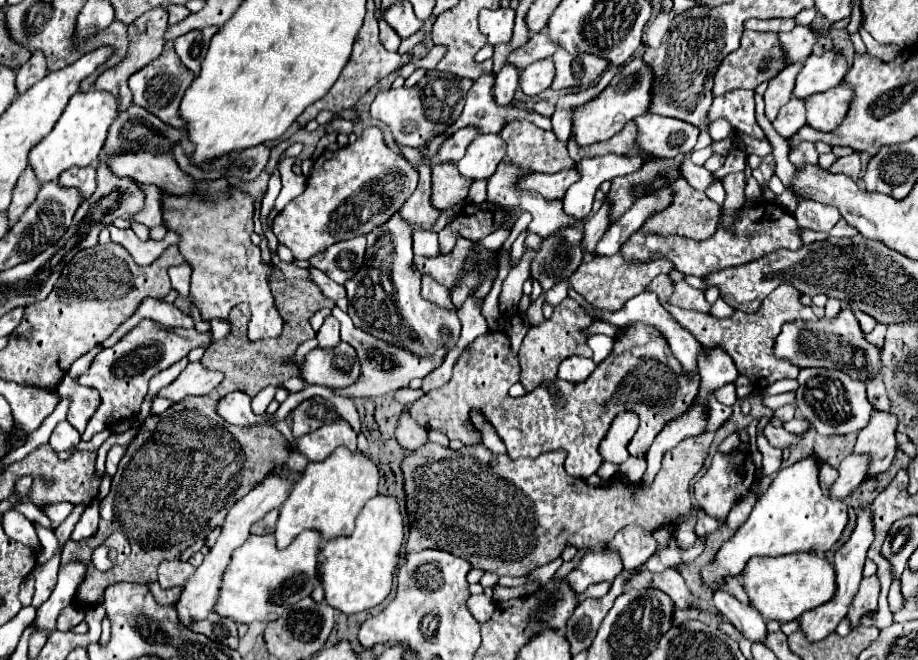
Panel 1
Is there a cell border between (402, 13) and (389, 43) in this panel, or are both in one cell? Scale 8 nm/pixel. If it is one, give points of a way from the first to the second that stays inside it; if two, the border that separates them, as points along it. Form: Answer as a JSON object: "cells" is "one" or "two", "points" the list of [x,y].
{"cells":"two","points":[[381,18],[385,20],[385,22],[388,22],[389,26],[391,26],[391,28],[393,28],[393,30],[395,30],[395,32],[402,39]]}

